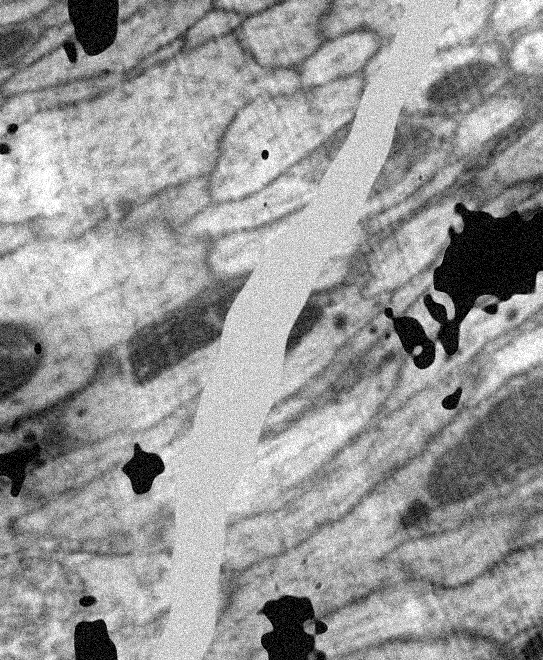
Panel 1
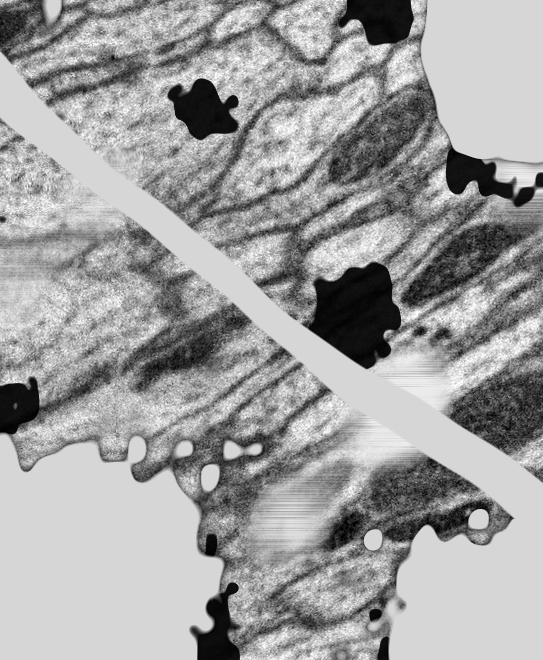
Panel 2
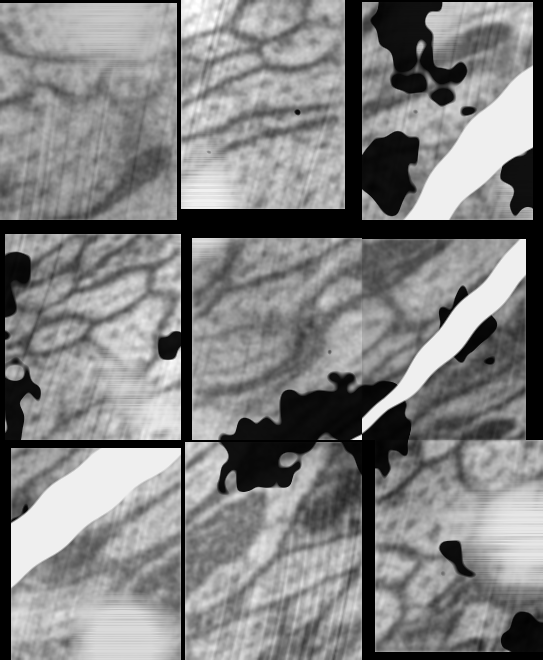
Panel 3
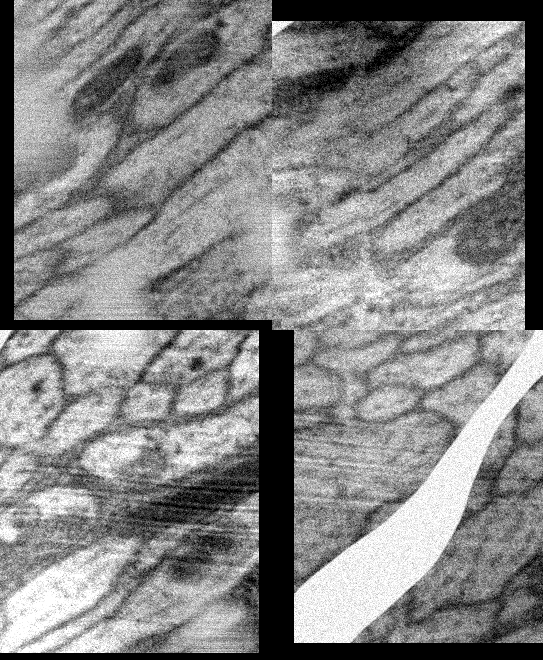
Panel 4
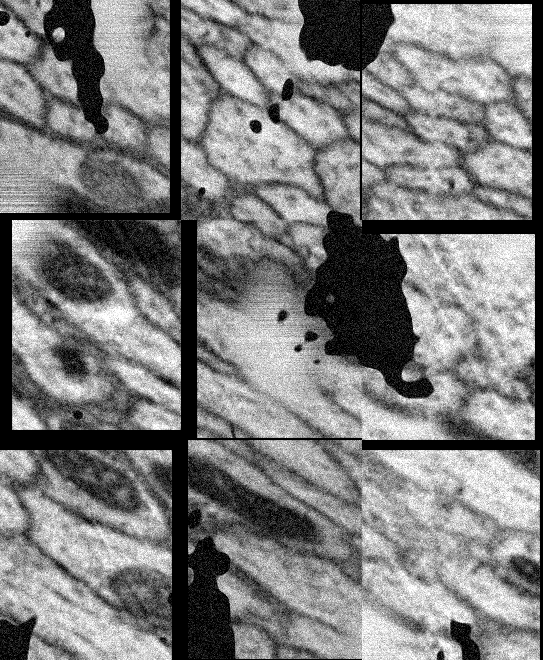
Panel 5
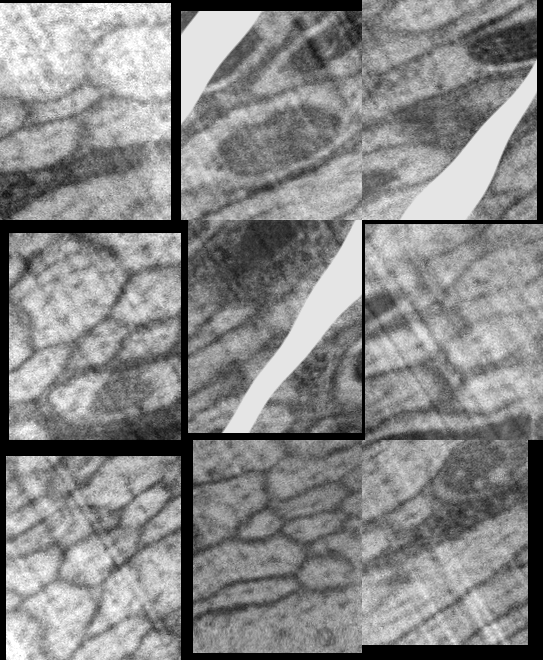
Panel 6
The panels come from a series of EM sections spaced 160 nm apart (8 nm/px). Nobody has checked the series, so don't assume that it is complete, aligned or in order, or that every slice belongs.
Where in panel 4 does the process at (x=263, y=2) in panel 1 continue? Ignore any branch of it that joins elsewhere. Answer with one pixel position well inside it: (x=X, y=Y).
(x=425, y=371)

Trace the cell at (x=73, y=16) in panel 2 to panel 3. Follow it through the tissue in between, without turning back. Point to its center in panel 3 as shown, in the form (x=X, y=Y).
(x=227, y=68)

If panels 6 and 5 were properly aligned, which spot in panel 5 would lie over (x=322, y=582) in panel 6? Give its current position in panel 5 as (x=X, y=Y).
(x=469, y=202)

